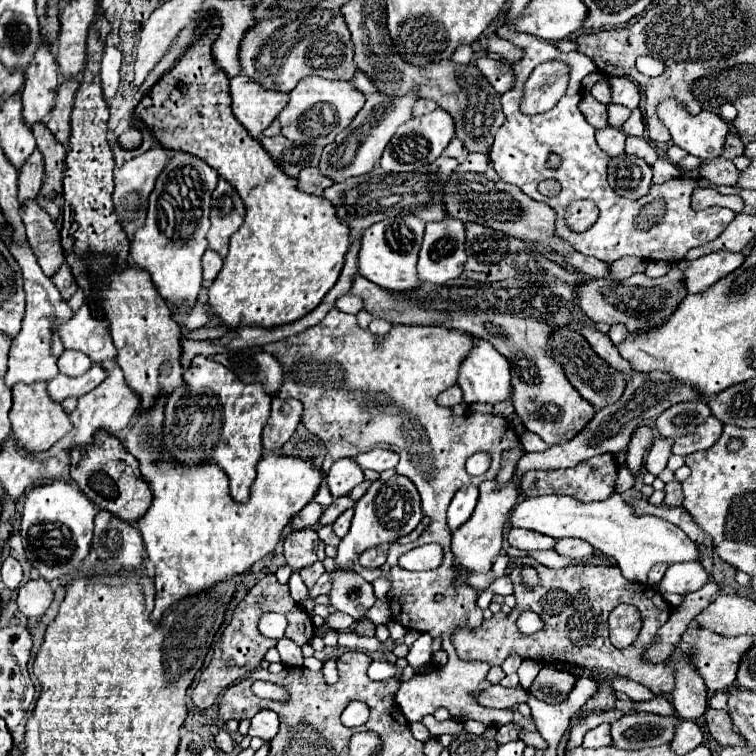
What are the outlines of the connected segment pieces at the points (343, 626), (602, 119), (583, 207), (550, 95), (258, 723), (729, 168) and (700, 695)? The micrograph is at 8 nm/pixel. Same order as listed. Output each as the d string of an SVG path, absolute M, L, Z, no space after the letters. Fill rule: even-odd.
M331 612L331 614L327 616L325 624L327 624L329 628L337 630L337 632L343 632L343 630L349 630L349 628L355 624L355 620L353 620L351 616L343 614L343 612Z
M583 94L581 102L579 102L579 110L581 110L581 114L585 116L585 120L593 128L601 130L601 128L609 126L609 122L607 122L607 106L601 104L601 102L597 102L591 94Z
M581 200L581 202L573 202L569 208L567 208L567 224L571 230L575 232L583 232L587 230L595 220L597 220L597 214L599 210L595 208L593 202L589 200Z
M544 62L537 66L523 88L521 112L523 114L543 114L551 110L567 89L569 68L564 62Z
M261 710L251 720L253 722L249 728L249 736L259 736L269 742L279 732L279 716L273 710Z
M713 158L701 164L701 176L707 178L709 182L717 184L717 186L735 186L735 182L739 180L739 170L735 168L735 164L731 160L725 158Z
M679 662L675 666L677 686L673 690L673 708L685 720L701 718L707 710L707 688L703 678L695 674L695 670L687 662Z

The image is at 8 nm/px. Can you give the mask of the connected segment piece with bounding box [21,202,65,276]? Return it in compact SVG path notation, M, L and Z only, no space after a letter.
M27 202L27 206L21 206L21 214L27 228L29 246L33 248L41 270L47 276L53 276L55 270L65 262L57 224L45 210L39 208L37 202Z

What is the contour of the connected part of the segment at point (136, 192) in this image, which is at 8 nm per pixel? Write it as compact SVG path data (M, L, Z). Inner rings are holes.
M153 146L149 152L125 162L121 168L115 170L115 192L113 192L113 204L115 204L115 212L121 220L121 226L127 234L127 238L131 240L133 234L143 226L145 222L145 210L147 210L147 198L153 190L155 178L159 176L159 172L165 168L167 158L171 158L169 150L165 150L163 146Z

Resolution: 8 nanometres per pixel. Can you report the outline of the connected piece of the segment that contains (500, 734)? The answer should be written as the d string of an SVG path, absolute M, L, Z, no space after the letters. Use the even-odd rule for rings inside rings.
M511 722L511 724L501 726L497 730L497 736L495 736L497 744L505 744L505 742L511 742L511 740L517 740L519 738L519 730L521 730L521 726L517 722Z

